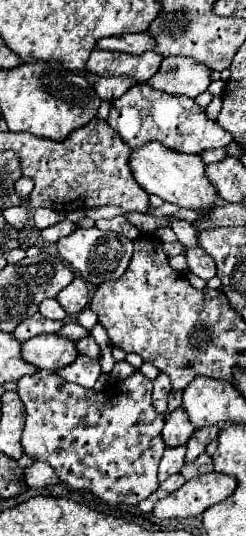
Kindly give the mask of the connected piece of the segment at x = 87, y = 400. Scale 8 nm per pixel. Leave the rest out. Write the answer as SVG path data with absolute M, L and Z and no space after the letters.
M38 370L16 384L26 406L24 454L48 462L64 484L90 490L110 506L138 504L158 488L156 472L166 450L160 436L164 414L154 410L152 380L140 370L102 392L70 384L50 370Z

